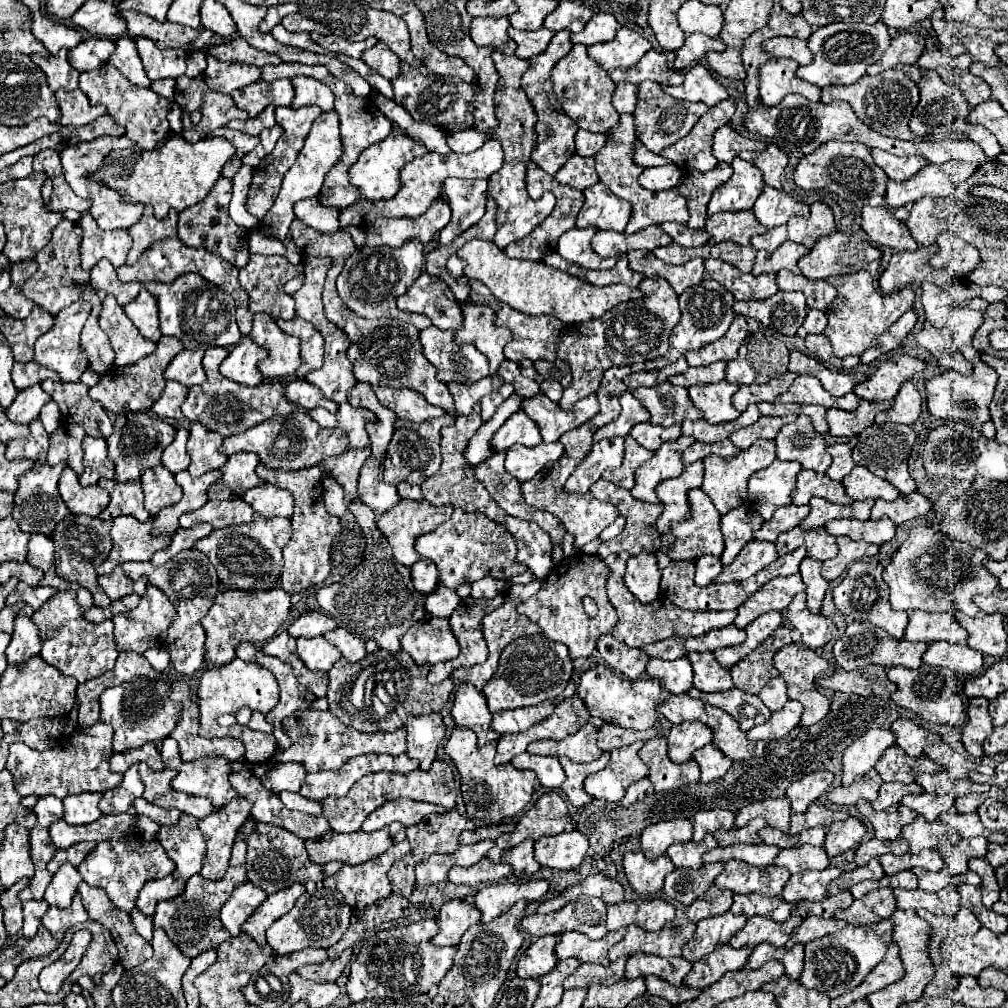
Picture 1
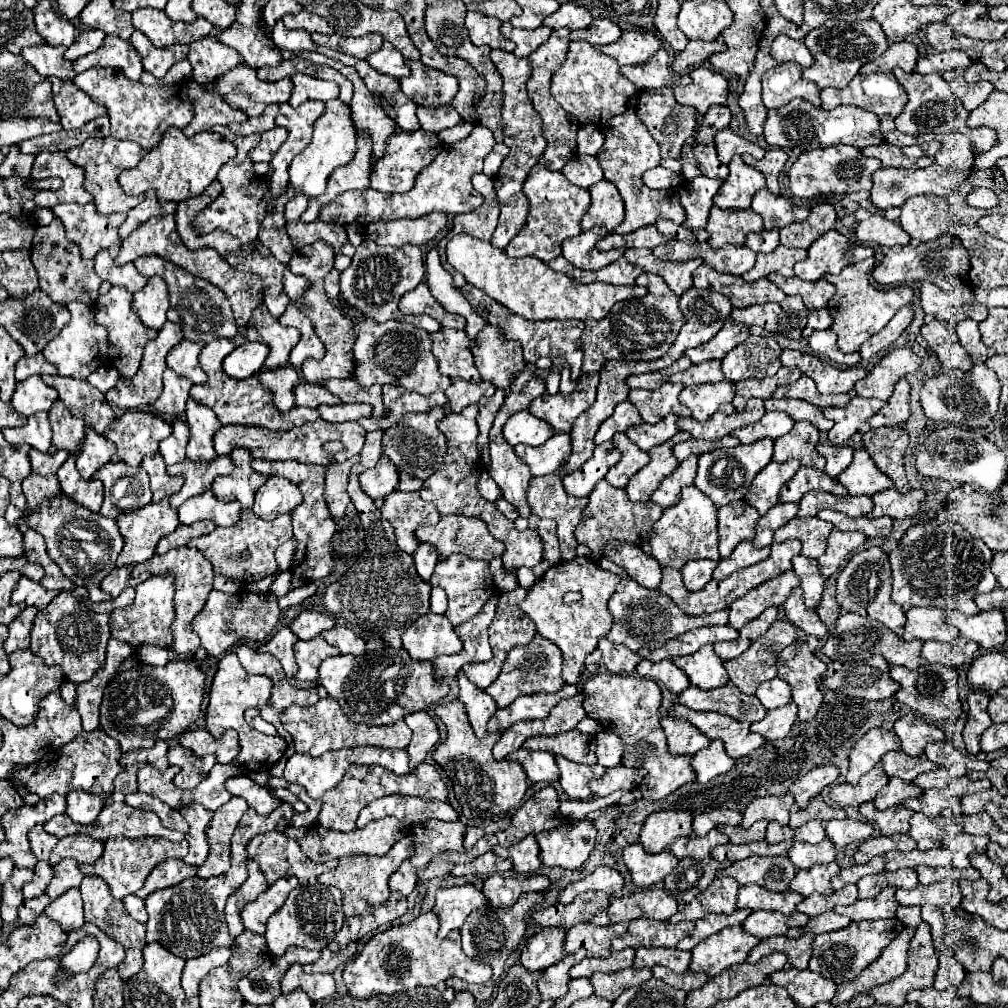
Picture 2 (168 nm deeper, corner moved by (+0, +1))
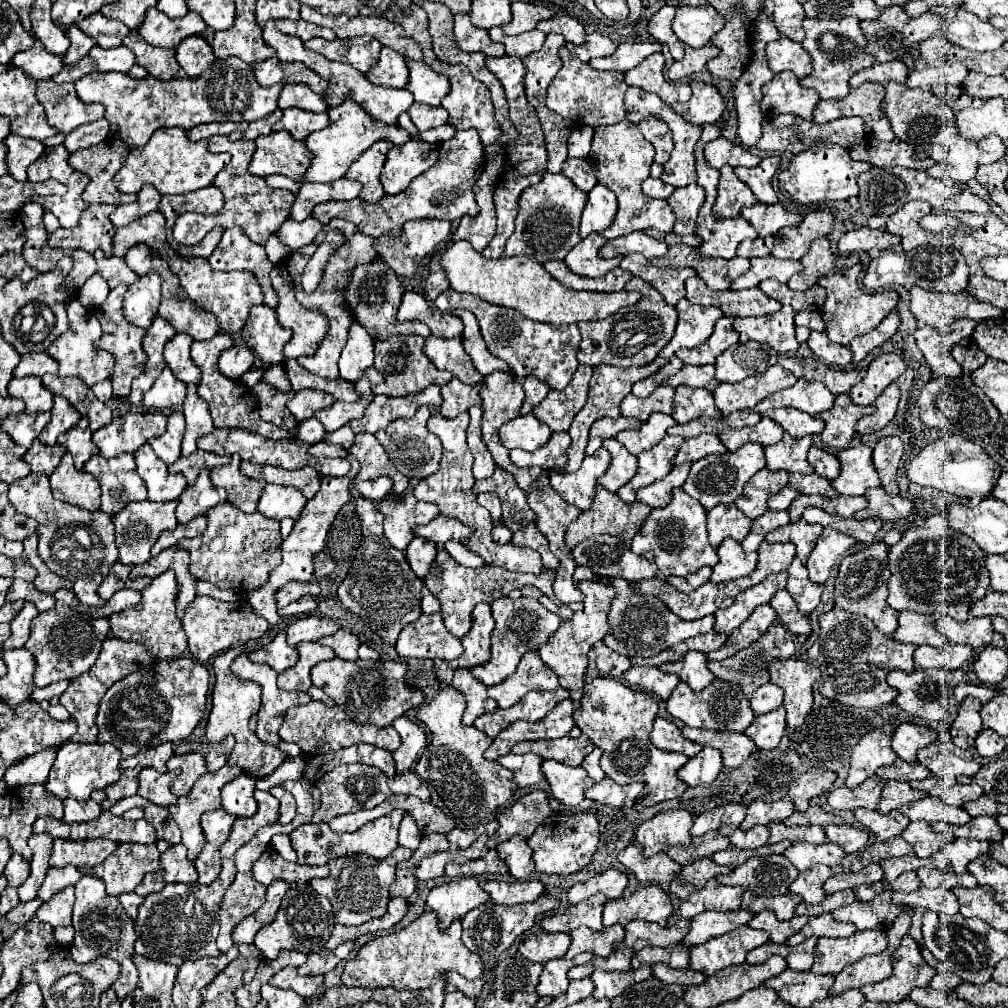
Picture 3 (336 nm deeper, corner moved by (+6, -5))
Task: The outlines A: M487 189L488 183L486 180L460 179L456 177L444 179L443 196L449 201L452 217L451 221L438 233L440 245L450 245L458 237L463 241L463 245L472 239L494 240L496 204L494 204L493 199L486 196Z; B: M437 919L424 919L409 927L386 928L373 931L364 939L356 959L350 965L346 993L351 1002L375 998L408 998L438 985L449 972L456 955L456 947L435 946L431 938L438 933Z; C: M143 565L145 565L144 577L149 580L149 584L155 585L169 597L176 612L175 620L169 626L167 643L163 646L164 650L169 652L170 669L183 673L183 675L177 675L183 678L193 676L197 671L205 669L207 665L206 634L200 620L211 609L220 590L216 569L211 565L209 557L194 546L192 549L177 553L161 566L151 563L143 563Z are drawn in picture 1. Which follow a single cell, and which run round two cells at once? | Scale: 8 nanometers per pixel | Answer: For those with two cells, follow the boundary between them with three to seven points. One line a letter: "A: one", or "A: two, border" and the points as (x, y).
A: two, border (487, 197), (485, 209), (480, 218), (459, 237)
B: one
C: one

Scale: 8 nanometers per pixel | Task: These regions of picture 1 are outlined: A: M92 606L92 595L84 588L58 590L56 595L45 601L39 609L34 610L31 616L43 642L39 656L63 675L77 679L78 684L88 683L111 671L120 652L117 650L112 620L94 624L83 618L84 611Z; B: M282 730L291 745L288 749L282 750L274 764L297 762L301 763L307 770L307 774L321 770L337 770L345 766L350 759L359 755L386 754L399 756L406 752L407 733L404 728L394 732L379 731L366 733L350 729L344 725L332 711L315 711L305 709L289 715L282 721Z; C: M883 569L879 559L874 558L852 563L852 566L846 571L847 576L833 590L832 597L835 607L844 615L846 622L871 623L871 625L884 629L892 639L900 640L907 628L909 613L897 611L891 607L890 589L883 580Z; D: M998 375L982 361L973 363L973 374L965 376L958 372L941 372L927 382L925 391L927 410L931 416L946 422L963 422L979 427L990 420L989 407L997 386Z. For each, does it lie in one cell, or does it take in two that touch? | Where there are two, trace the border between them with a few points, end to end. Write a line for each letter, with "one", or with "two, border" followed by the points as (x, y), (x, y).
A: one
B: one
C: one
D: one

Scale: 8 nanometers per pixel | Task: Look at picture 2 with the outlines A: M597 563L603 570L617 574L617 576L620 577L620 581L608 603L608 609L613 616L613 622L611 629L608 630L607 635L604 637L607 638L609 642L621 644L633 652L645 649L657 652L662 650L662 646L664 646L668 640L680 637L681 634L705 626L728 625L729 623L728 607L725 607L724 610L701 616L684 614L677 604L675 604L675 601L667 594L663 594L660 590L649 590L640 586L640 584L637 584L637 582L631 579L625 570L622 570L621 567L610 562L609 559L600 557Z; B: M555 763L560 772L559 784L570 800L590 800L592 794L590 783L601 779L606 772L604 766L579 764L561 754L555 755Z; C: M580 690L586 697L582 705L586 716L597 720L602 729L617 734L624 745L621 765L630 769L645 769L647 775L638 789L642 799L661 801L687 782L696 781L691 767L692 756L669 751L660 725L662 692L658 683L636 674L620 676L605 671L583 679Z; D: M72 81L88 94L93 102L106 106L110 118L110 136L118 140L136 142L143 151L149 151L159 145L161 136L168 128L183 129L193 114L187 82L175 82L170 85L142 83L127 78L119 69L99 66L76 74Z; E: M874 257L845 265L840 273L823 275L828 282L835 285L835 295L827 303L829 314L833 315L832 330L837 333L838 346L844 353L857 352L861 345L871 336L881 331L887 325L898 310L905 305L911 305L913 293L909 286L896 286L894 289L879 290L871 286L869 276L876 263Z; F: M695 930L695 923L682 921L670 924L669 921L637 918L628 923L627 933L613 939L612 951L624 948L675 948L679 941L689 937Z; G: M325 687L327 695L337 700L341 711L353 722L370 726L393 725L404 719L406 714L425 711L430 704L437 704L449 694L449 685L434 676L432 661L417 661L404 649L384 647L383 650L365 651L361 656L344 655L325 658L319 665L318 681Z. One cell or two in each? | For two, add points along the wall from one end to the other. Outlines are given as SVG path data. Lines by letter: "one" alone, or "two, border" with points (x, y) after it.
A: one
B: one
C: one
D: one
E: one
F: one
G: one

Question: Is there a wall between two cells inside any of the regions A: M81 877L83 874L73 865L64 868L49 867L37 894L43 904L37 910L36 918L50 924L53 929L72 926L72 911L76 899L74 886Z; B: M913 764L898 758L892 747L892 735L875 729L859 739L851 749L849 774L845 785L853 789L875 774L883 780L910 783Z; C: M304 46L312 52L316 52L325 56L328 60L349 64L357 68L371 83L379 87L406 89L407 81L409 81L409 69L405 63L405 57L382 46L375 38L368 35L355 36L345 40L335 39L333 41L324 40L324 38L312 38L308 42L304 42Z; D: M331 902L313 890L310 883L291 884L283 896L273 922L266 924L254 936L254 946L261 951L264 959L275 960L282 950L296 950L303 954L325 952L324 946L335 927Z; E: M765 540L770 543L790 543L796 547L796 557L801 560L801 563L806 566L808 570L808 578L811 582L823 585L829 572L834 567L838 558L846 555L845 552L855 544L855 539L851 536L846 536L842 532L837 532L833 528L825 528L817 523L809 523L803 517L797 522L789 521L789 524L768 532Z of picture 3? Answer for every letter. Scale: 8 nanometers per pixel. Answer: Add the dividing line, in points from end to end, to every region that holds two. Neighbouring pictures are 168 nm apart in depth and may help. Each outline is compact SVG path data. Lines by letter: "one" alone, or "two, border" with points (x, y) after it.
A: two, border (73, 887), (68, 885), (43, 903)
B: two, border (897, 756), (893, 763), (880, 766), (875, 773)
C: two, border (382, 46), (378, 59), (366, 72), (366, 75)
D: one
E: two, border (823, 526), (814, 546), (808, 554), (805, 564)

